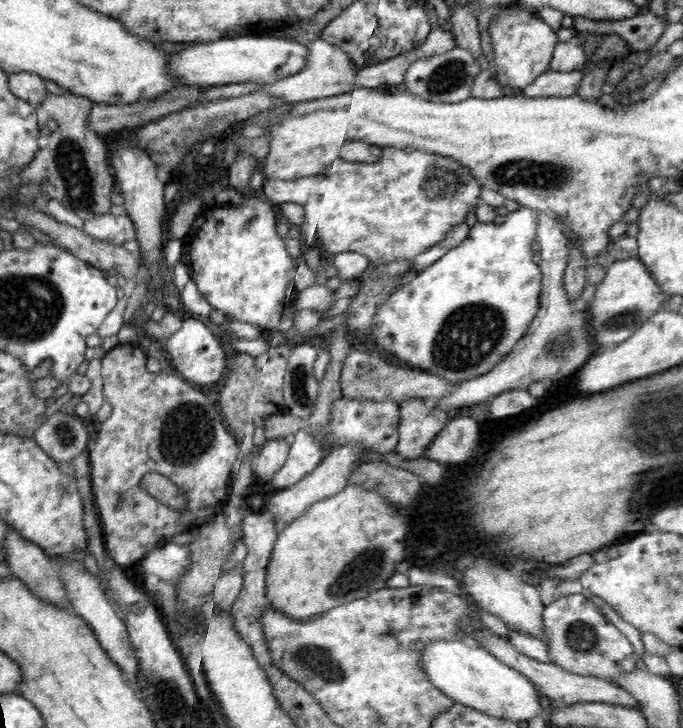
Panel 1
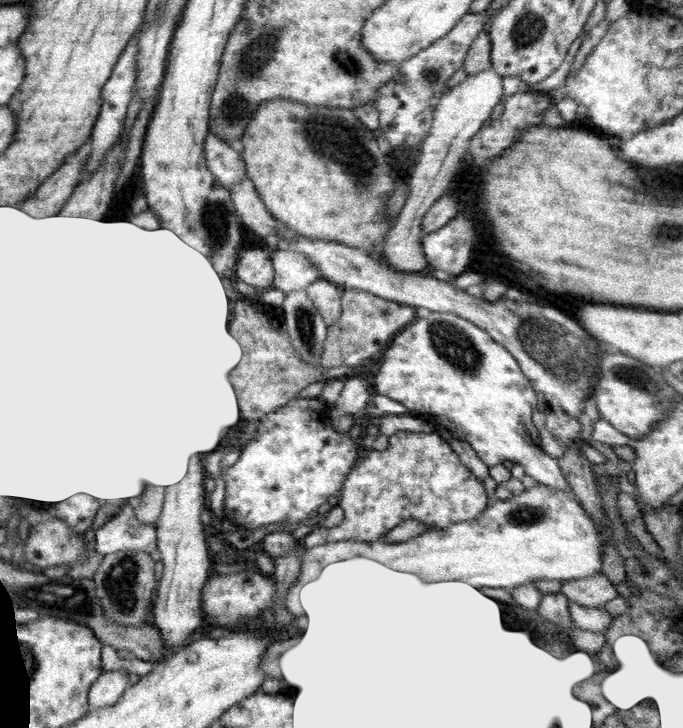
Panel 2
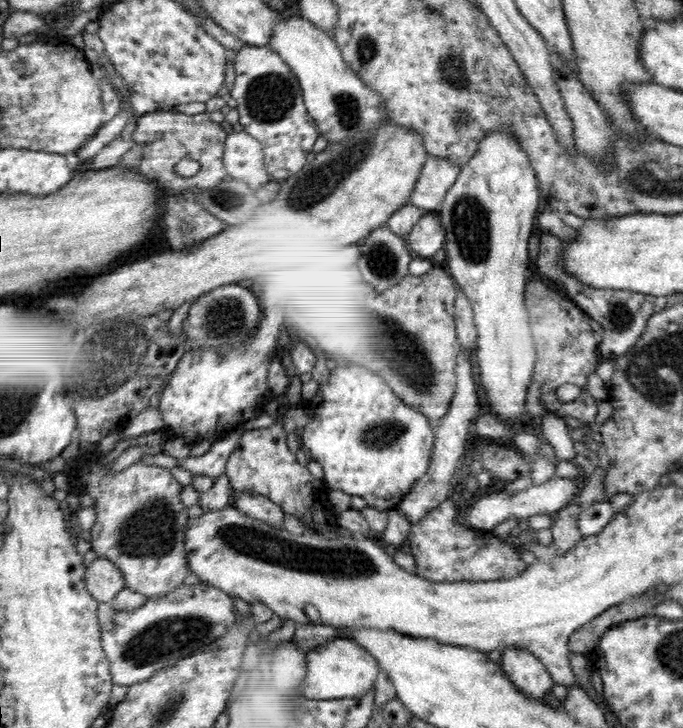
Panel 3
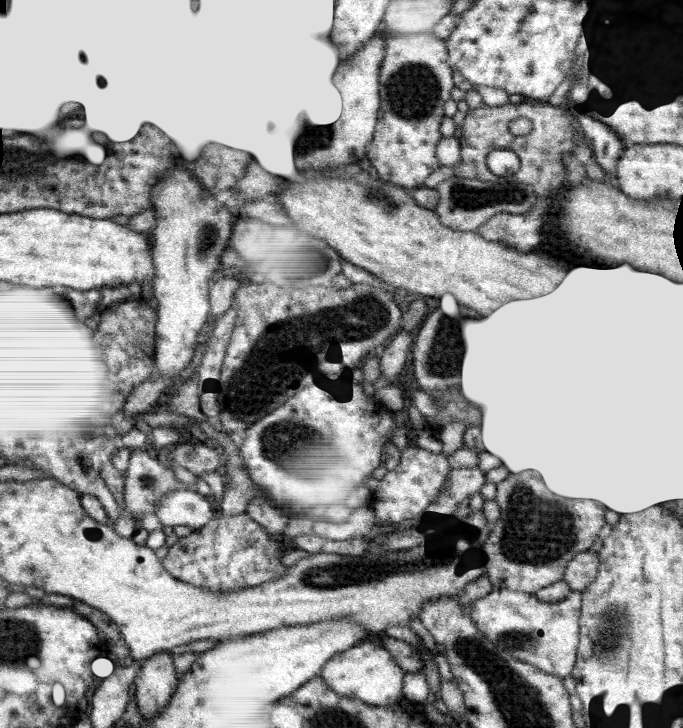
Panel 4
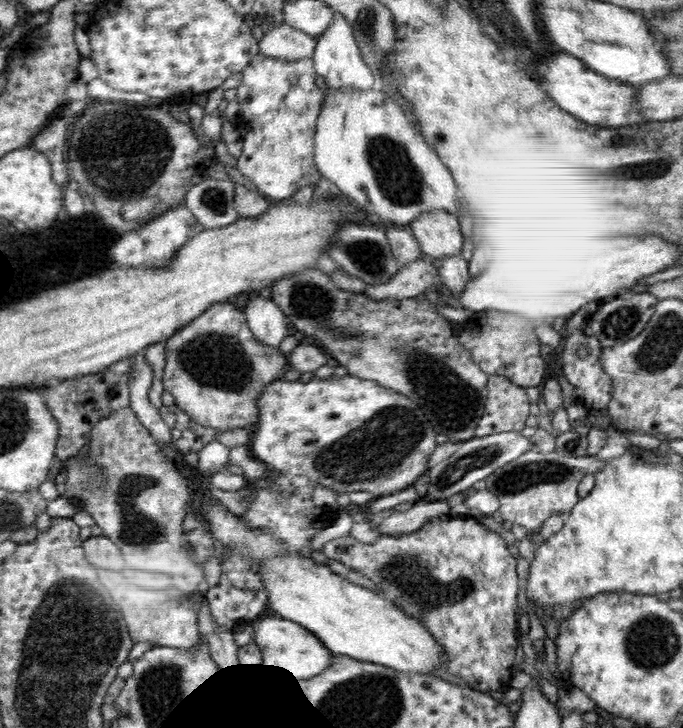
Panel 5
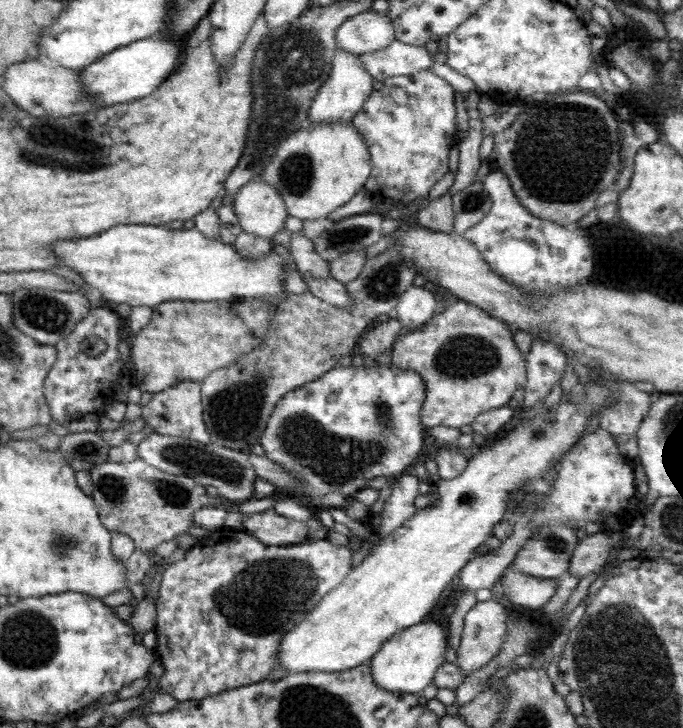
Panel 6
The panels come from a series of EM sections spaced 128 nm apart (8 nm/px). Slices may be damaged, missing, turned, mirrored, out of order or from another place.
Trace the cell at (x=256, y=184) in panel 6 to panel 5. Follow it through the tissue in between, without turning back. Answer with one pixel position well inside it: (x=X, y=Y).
(x=439, y=235)

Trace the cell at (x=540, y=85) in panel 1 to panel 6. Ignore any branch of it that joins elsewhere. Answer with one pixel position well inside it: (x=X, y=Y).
(x=589, y=555)

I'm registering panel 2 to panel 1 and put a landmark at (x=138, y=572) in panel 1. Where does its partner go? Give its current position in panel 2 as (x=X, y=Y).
(x=127, y=206)

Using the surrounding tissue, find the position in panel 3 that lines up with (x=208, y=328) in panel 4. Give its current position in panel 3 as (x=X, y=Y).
(x=471, y=325)

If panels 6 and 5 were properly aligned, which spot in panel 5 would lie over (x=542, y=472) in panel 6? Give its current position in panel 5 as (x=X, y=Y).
(x=142, y=474)

